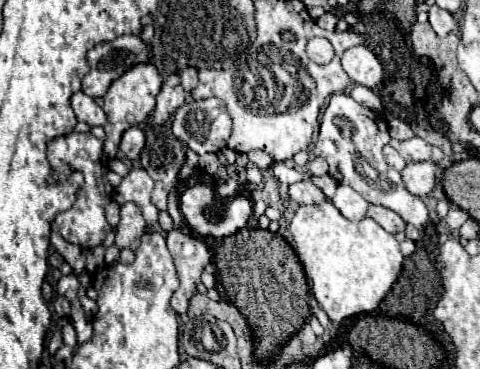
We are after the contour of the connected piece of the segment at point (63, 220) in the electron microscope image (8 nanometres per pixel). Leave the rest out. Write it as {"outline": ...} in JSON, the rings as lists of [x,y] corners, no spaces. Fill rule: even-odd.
{"outline":[[[69,133],[69,135],[57,137],[55,141],[49,143],[47,155],[49,155],[49,161],[51,161],[55,173],[69,173],[69,167],[75,167],[85,177],[85,183],[77,193],[77,201],[73,203],[71,209],[67,209],[55,217],[55,221],[51,223],[51,229],[57,231],[65,241],[69,241],[73,245],[93,249],[95,245],[103,243],[107,231],[111,229],[109,223],[105,221],[105,207],[113,199],[113,187],[107,179],[109,165],[107,165],[105,153],[103,153],[103,141],[93,137],[91,133]]]}

